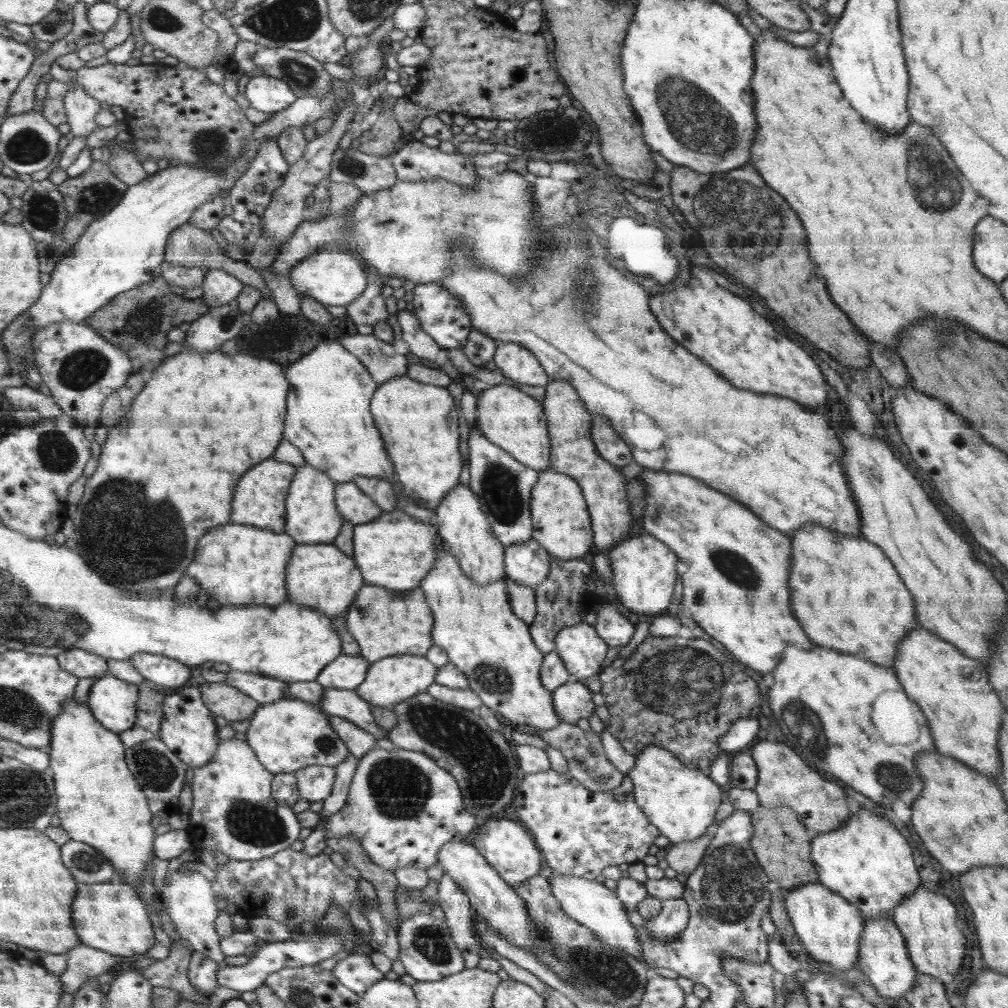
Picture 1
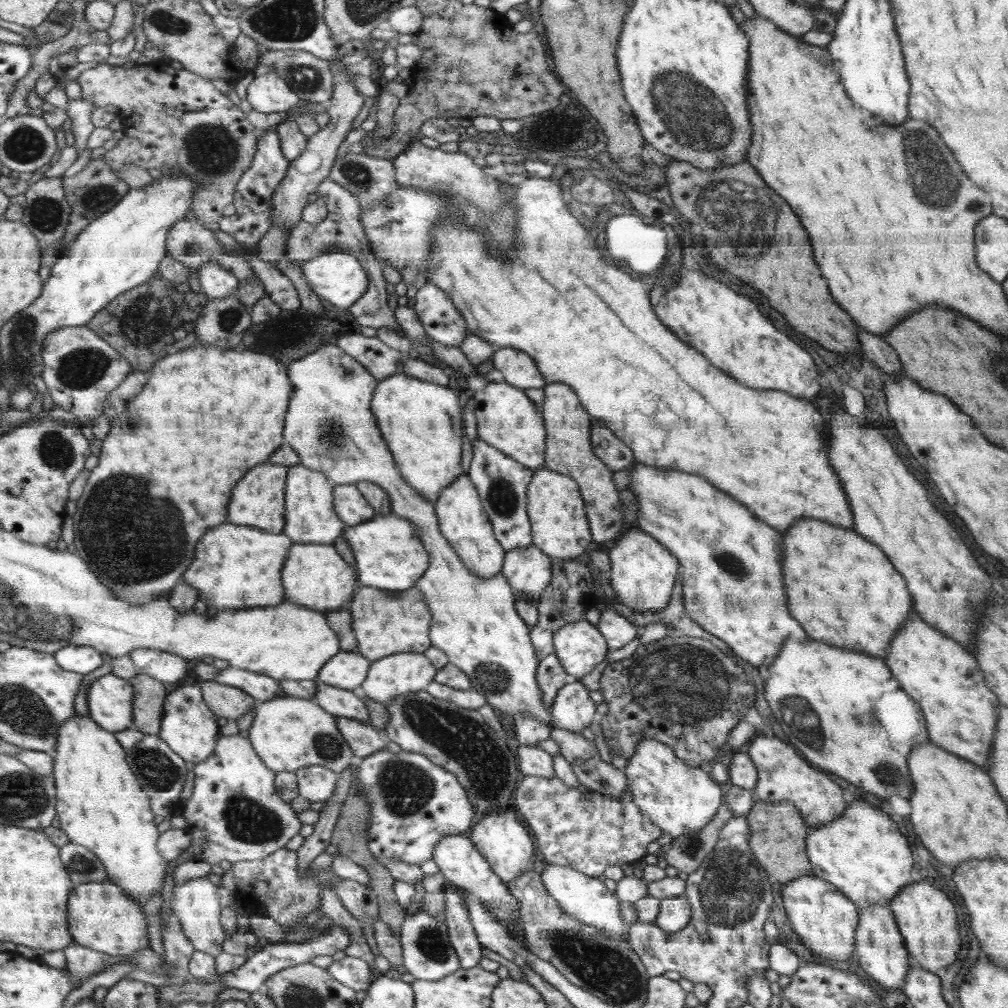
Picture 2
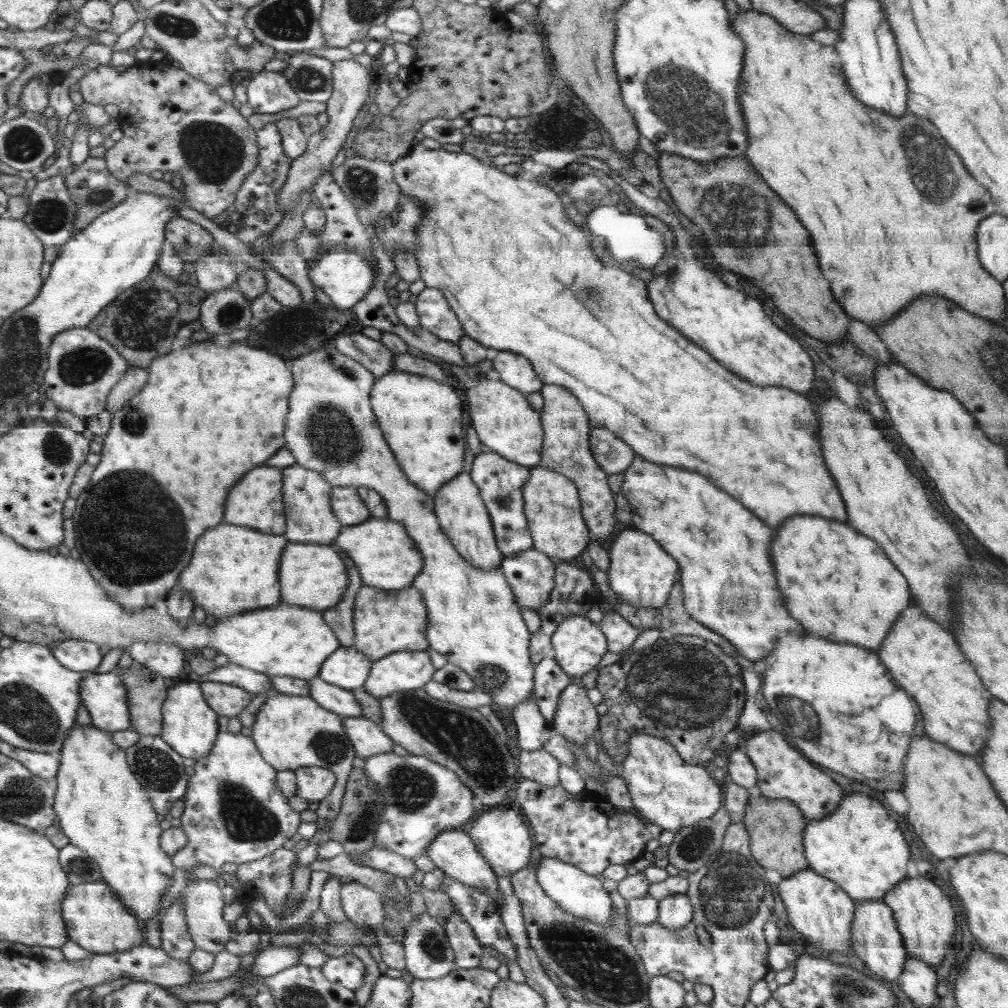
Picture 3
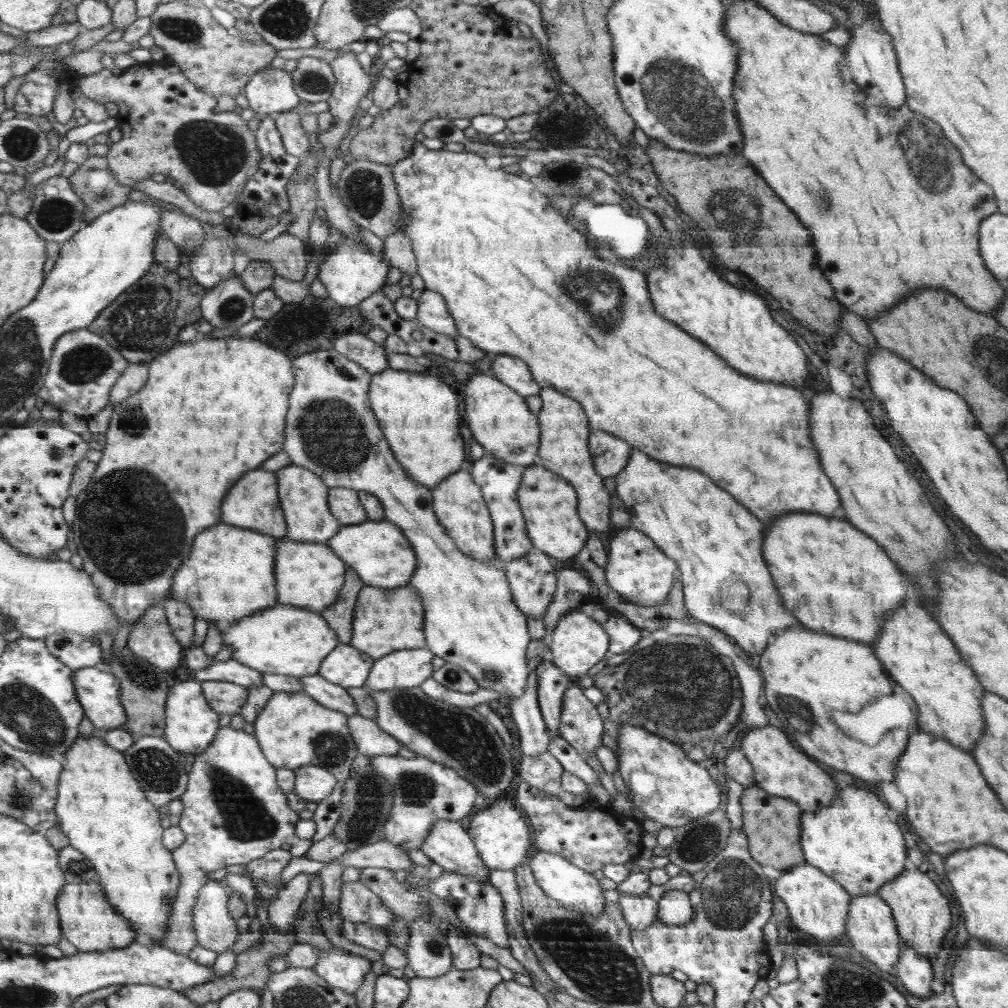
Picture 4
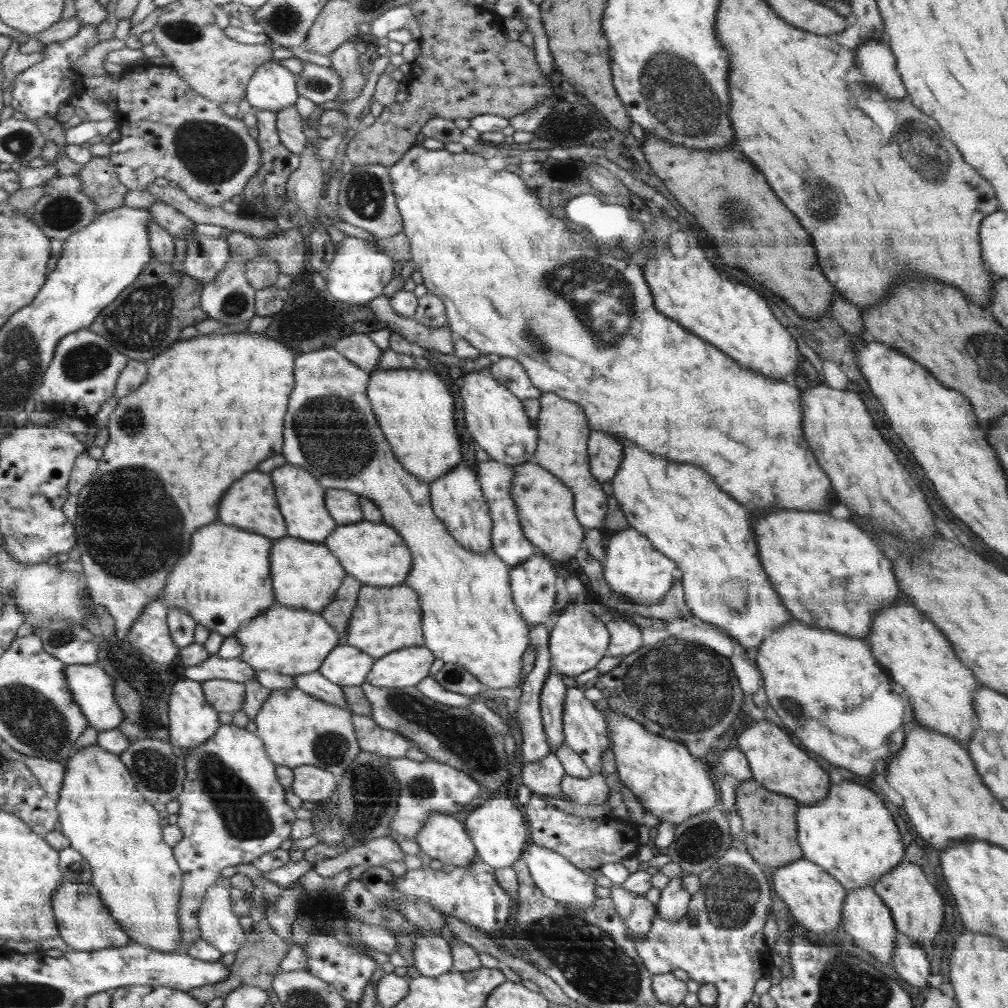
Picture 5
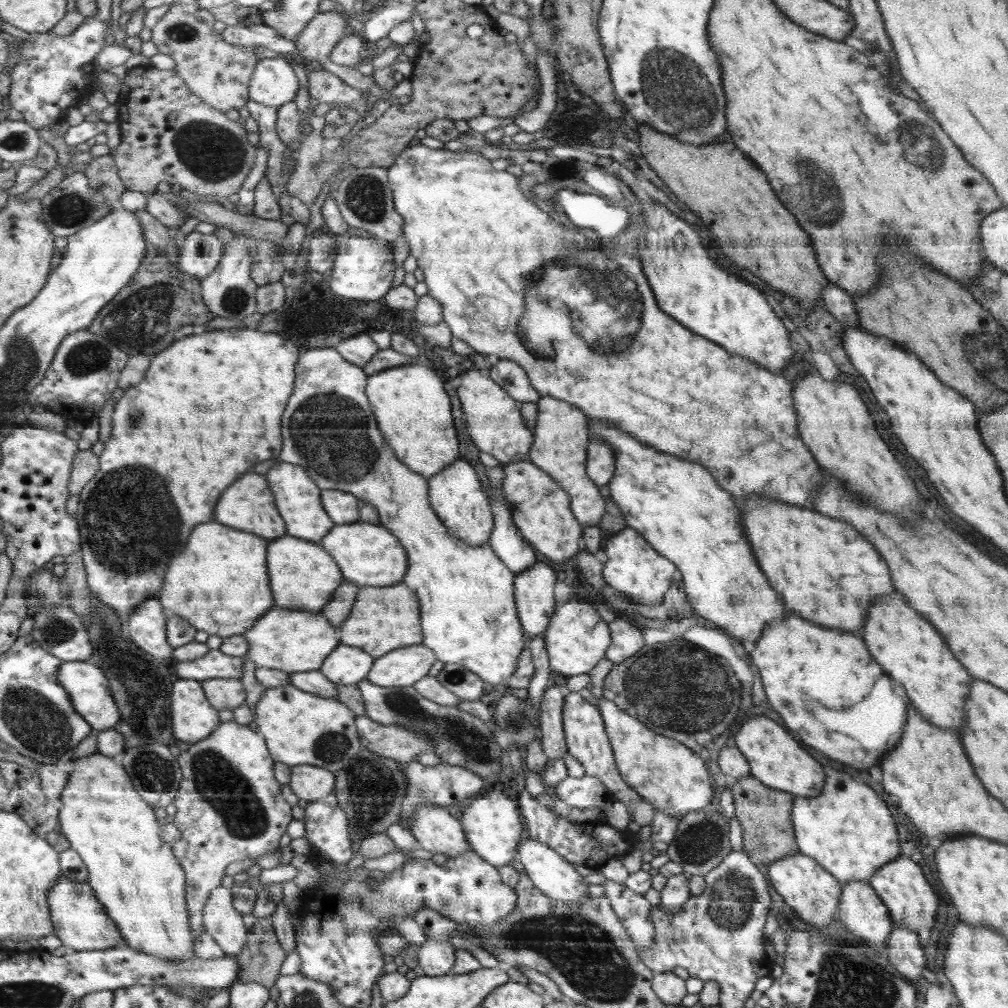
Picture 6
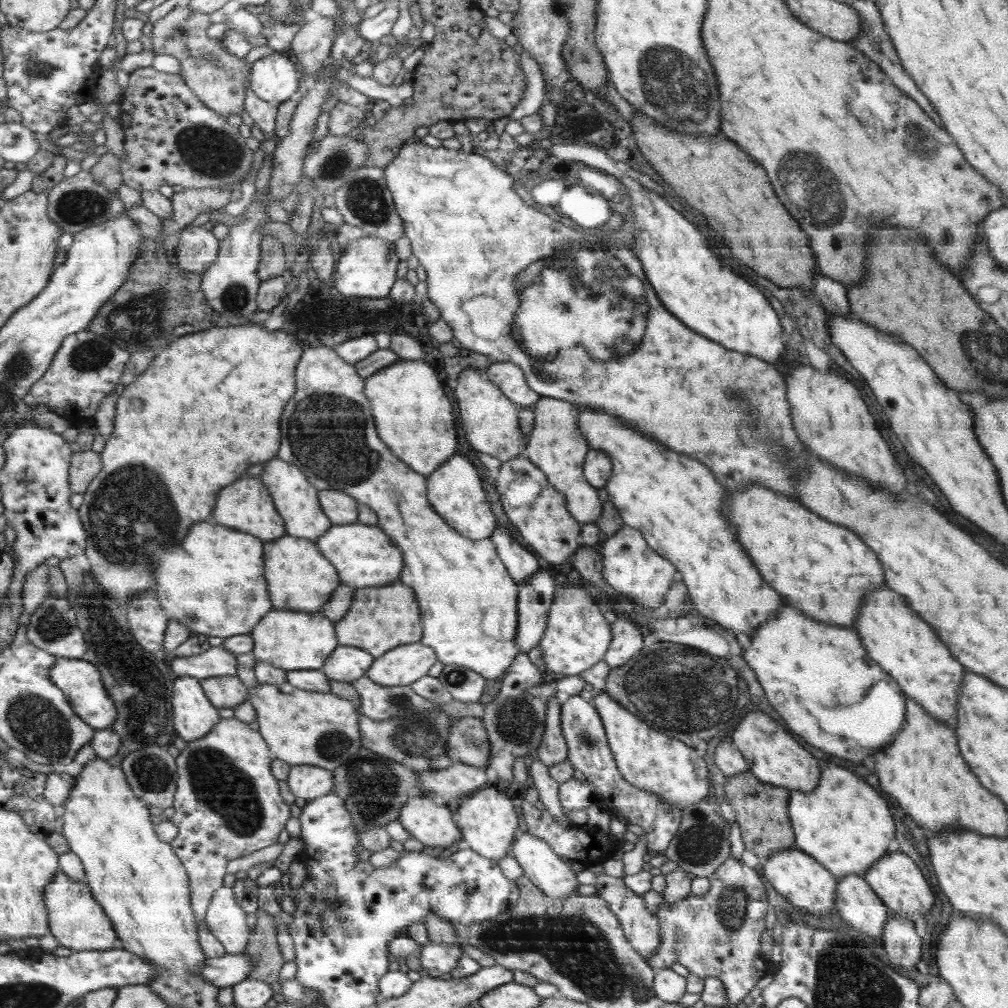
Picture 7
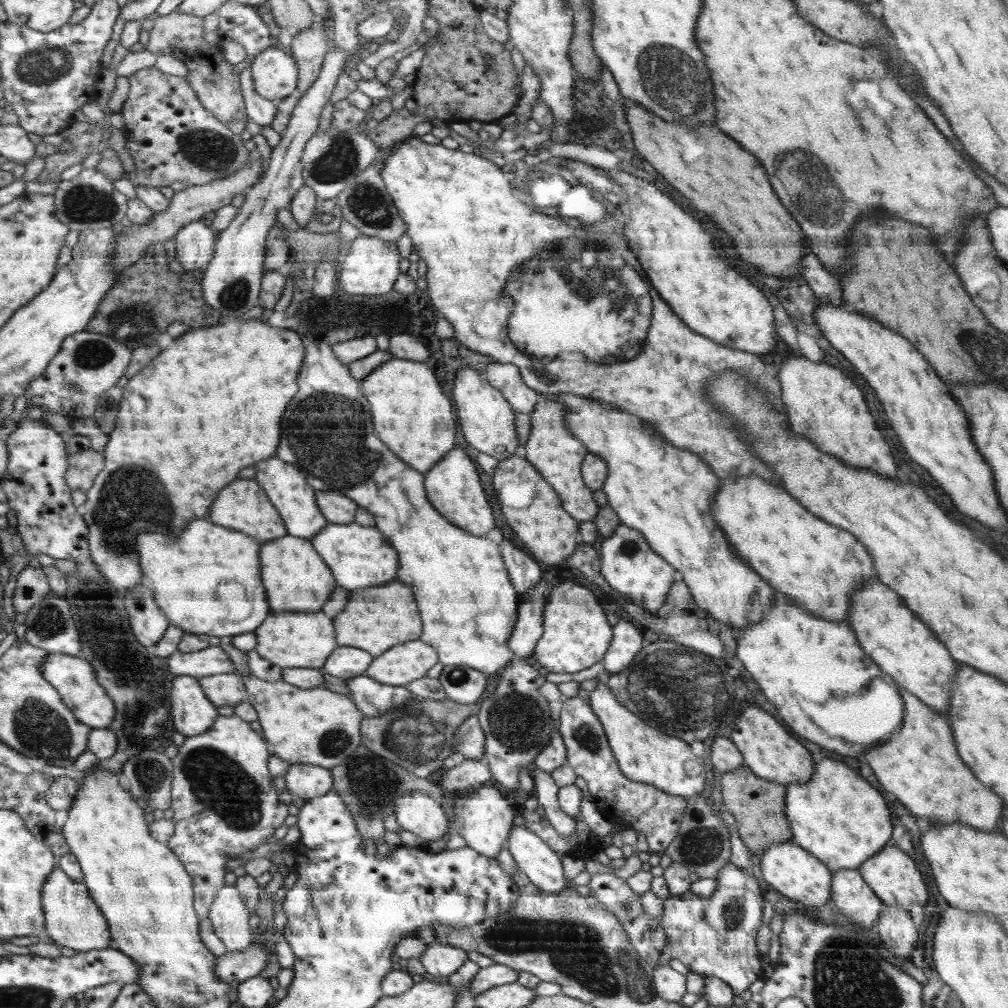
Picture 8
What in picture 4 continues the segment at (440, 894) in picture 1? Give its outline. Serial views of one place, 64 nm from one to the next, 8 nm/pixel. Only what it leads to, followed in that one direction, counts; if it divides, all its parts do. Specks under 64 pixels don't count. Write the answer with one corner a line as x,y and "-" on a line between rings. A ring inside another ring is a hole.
448,926
447,943
454,954
454,967
460,970
472,970
480,967
482,954
468,936
457,926

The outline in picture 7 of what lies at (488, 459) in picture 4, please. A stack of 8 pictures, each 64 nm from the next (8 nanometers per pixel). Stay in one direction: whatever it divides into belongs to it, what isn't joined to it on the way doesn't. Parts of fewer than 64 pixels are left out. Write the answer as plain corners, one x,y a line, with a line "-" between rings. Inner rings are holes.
504,526
496,528
496,532
493,532
489,538
494,541
500,560
506,565
507,571
515,579
518,586
522,582
532,579
532,576
535,576
536,572
540,571
538,560
526,550
526,547
522,548
508,534
508,530

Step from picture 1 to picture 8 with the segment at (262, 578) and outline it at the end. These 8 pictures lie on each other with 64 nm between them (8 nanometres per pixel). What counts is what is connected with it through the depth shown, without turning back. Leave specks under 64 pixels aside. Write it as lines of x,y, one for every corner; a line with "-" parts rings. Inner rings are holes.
194,520
186,532
178,538
170,538
162,532
140,534
140,556
144,556
144,575
156,592
160,608
167,613
171,624
180,626
187,632
225,637
255,631
262,626
263,620
271,613
267,592
260,580
258,550
260,542
244,532
218,526
210,520

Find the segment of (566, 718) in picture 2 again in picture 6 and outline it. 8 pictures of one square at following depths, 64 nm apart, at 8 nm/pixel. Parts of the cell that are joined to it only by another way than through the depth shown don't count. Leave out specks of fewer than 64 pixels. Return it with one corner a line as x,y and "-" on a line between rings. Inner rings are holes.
568,692
564,697
562,714
567,752
580,762
586,773
585,776
592,776
600,780
605,791
605,805
609,802
622,802
628,809
628,814
633,822
640,827
652,828
652,838
647,847
660,849
660,852
667,850
678,833
679,819
676,816
669,816
667,813
657,810
652,803
646,801
623,780
618,772
618,766
615,764
610,737
606,736
607,730
604,730
606,722
602,722
601,710
592,706
590,702
586,702
580,694

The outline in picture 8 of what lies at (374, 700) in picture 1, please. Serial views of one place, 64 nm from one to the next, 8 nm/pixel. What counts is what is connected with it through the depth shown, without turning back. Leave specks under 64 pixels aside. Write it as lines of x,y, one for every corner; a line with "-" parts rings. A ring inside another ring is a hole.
418,638
375,657
365,674
382,684
406,686
406,683
426,676
426,672
438,664
438,657
431,644

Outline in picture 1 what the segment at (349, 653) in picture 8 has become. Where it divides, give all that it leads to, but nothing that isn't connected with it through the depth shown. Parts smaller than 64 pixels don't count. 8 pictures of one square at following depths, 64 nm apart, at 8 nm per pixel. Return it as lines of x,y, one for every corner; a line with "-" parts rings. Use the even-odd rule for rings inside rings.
340,654
339,658
323,668
324,672
320,671
318,681
322,687
333,686
334,688
355,690
367,678
371,663
361,655

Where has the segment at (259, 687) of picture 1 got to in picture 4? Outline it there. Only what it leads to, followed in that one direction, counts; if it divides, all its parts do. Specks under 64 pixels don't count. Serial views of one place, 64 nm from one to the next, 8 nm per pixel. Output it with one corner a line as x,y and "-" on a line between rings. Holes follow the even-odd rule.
232,659
228,662
214,661
210,667
202,670
191,671
191,677
199,680
201,683
206,681
228,681
241,684
248,689
251,687
264,686
263,674
255,668
248,667
240,660

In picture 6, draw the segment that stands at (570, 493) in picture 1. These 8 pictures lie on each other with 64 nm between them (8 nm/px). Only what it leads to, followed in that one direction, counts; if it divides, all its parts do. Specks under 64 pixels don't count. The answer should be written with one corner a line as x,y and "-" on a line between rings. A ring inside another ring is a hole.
530,460
518,461
503,466
504,496
514,508
514,518
520,532
530,546
546,558
562,562
578,552
578,538
583,536
579,519
571,508
570,494
556,483
550,473
544,472

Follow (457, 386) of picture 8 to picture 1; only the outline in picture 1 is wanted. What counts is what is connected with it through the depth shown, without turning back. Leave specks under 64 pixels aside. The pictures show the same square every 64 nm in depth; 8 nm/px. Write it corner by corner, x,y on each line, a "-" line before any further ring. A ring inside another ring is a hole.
498,384
478,393
477,426
485,433
488,440
495,442
500,448
511,453
518,461
522,461
538,472
551,468
550,426
542,402
524,394
520,389

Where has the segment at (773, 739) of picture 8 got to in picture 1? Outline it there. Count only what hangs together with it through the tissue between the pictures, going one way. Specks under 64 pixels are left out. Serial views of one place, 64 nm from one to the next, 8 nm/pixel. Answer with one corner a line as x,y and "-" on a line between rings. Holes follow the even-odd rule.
762,739
751,752
759,772
758,784
753,790
761,806
770,809
784,806
794,810
799,814
799,820
813,835
834,832
847,823
848,804
842,788
834,782
824,780
822,774
806,766
795,749
782,742
768,742
768,739

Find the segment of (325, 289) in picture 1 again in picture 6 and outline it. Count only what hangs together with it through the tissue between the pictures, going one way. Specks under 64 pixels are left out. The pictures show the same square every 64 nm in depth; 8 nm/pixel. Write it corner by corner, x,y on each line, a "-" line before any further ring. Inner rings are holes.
352,236
344,239
338,245
333,269
328,276
331,292
348,300
382,300
388,295
396,270
392,247
390,243
380,242
374,236

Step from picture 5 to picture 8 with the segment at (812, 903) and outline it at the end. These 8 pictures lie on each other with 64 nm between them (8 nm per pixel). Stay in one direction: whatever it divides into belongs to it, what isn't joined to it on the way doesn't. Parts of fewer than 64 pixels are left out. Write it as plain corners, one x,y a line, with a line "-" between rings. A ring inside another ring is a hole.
793,839
784,843
772,843
772,846
764,850
761,859
762,876
769,888
772,887
789,899
804,904
804,907
815,906
826,914
831,905
831,884
834,874
819,857
800,847

